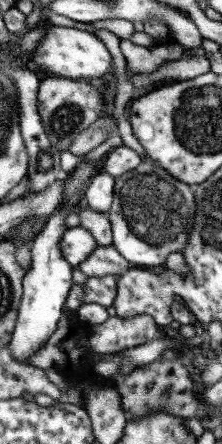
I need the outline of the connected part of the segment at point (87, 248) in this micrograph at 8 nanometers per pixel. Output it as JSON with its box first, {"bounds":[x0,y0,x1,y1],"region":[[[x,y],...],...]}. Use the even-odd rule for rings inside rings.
{"bounds":[61,227,98,266],"region":[[[83,227],[67,229],[61,241],[61,254],[72,266],[83,263],[97,247],[98,243],[93,235]]]}

